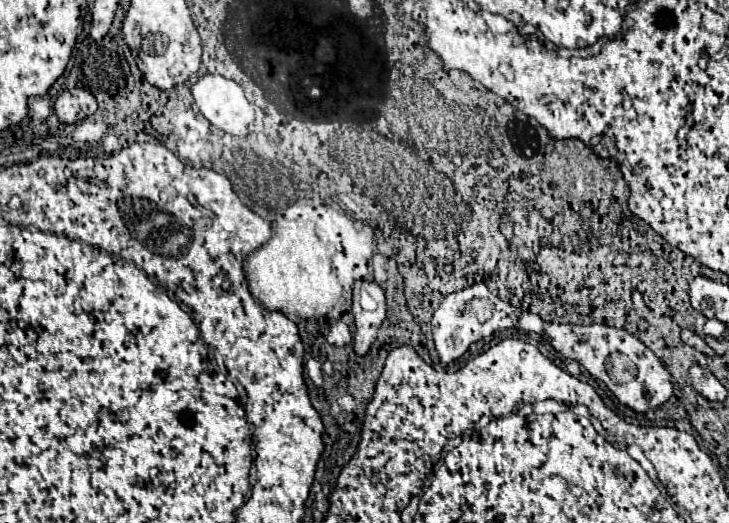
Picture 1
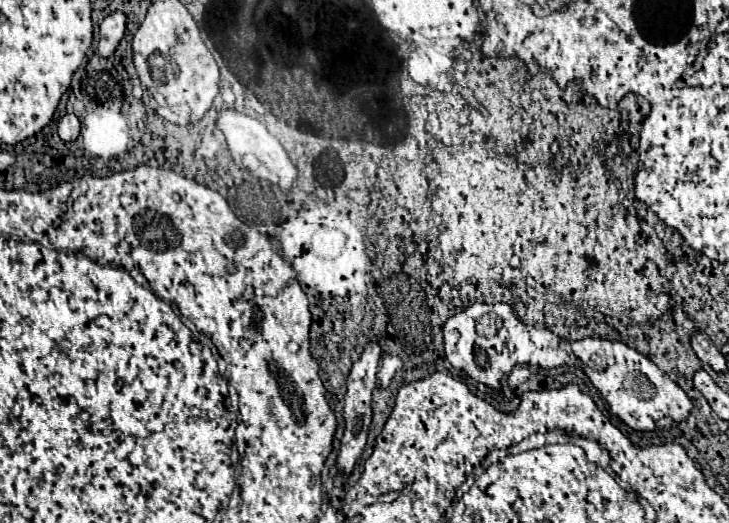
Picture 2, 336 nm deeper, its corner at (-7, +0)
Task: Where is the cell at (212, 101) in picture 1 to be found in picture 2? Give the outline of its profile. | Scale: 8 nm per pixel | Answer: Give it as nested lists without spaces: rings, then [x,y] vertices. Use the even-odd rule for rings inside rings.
[[[225,108],[225,110],[219,112],[217,126],[221,128],[221,132],[227,138],[229,152],[231,152],[233,160],[241,168],[247,168],[253,176],[257,176],[261,180],[267,180],[271,184],[277,184],[283,190],[289,190],[295,184],[297,168],[289,160],[289,156],[287,156],[285,148],[281,146],[281,142],[275,136],[271,136],[269,130],[257,118],[251,118],[251,116],[243,114],[243,112],[237,112],[233,108]]]

